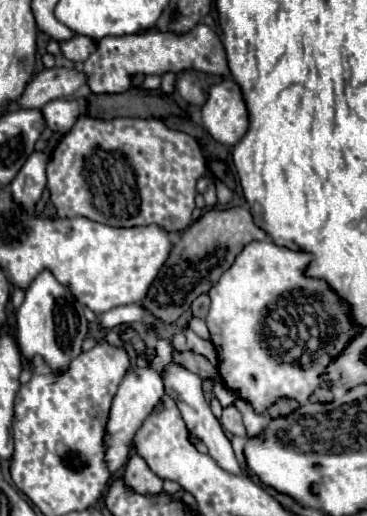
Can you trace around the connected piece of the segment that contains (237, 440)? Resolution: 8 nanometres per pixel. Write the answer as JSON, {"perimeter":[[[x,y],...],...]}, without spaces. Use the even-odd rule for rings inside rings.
{"perimeter":[[[230,437],[230,443],[232,443],[232,449],[234,449],[234,453],[236,453],[236,457],[238,457],[238,461],[240,461],[240,465],[242,465],[242,469],[244,469],[244,473],[254,481],[254,483],[258,483],[258,485],[262,485],[260,481],[258,481],[258,477],[256,475],[252,475],[250,471],[248,471],[248,467],[246,467],[246,463],[244,463],[244,455],[242,455],[242,447],[244,447],[244,437]]]}

